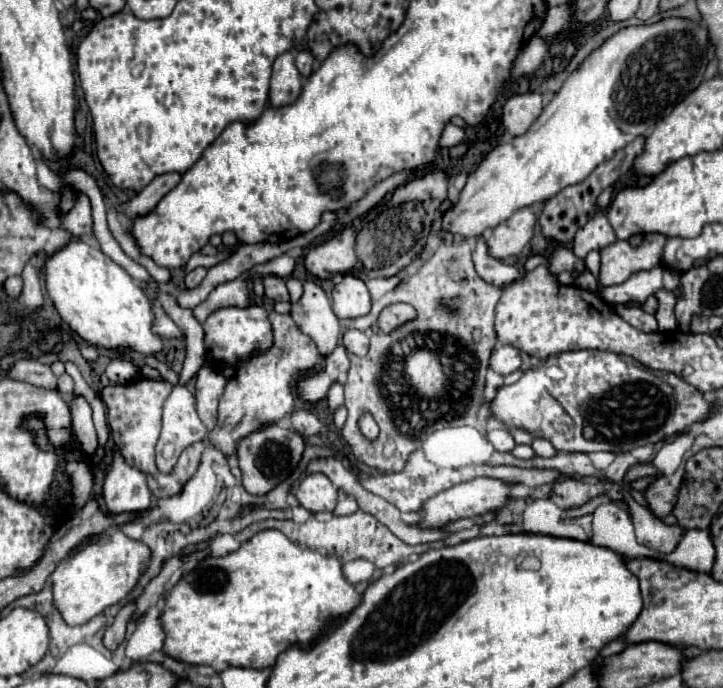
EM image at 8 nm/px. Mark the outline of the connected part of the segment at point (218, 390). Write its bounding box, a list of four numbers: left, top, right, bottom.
[196,366,227,431]

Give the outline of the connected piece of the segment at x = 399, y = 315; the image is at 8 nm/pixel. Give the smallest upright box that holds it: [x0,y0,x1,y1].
[378,304,416,334]

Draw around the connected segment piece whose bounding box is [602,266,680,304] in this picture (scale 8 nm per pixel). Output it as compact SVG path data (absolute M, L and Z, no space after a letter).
M656 266L652 270L640 270L632 274L624 284L602 288L602 298L610 304L644 302L658 290L676 290L678 282L680 282L678 272L670 272L670 268Z

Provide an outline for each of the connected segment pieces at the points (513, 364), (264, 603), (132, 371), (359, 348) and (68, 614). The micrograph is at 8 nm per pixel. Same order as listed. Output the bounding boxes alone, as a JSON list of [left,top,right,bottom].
[[490,346,522,376],[162,530,360,672],[106,360,138,384],[342,330,368,356],[52,528,150,626]]

